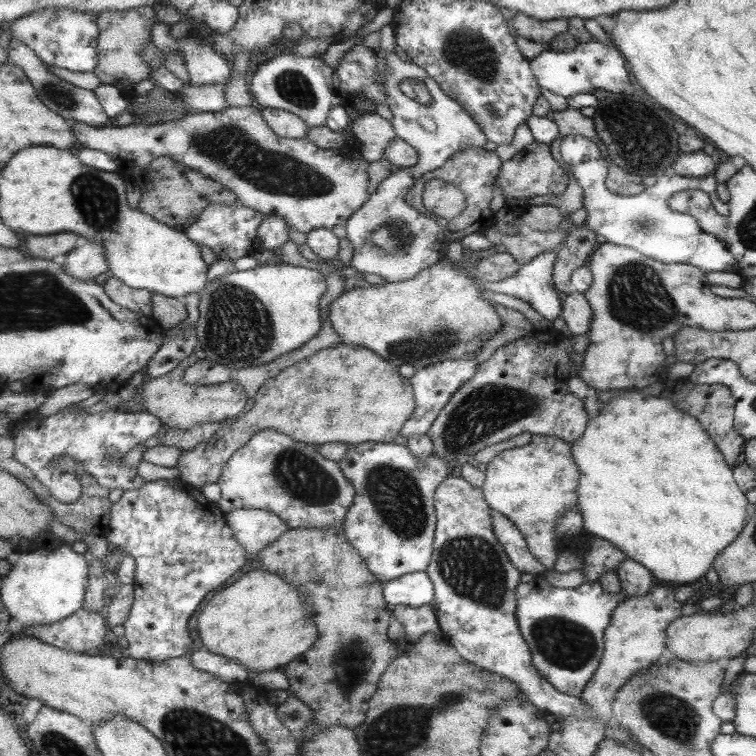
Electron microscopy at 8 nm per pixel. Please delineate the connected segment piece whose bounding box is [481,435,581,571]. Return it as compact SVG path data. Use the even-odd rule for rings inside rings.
M532 435L530 442L524 446L502 450L500 454L487 464L484 473L485 481L482 492L489 507L500 512L511 520L526 539L528 550L543 564L547 571L556 567L556 562L561 556L562 541L559 540L554 528L557 520L570 508L576 508L578 504L578 487L580 486L581 470L577 460L573 456L573 446L563 441L561 437Z

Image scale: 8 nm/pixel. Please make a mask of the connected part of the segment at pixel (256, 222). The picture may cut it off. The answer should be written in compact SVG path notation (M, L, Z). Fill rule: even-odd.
M236 199L231 205L212 204L200 213L198 220L185 233L198 246L204 245L212 249L218 260L236 260L256 249L257 230L265 216L265 213L258 212L257 209L248 208L240 199Z

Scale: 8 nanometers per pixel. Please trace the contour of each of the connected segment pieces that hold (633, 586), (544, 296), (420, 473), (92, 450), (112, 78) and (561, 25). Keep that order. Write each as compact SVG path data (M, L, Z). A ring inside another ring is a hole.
M627 558L614 568L614 571L620 579L621 589L628 594L628 597L639 598L653 589L653 573L635 560Z
M556 250L538 254L531 262L524 264L506 280L490 282L490 295L504 293L522 299L551 323L562 310L563 299L556 281L552 280L552 266L557 261Z
M399 440L392 443L350 445L338 464L356 489L356 498L349 514L345 516L342 528L346 538L369 565L370 572L383 584L410 573L426 572L433 560L433 540L436 538L437 511L434 494L442 481L450 475L448 462L434 454L426 458L426 461L419 461L405 442Z
M71 405L45 418L36 416L36 428L20 429L10 434L16 441L18 462L30 468L54 498L64 504L72 504L80 498L82 485L73 471L62 471L50 465L54 456L70 456L72 460L80 462L101 487L110 491L116 488L121 488L123 492L129 491L141 487L146 480L139 476L136 468L124 468L124 456L157 434L161 428L161 420L146 410L126 412L106 408L96 414L88 414L86 409L76 411L74 405Z
M153 6L138 7L132 9L126 9L125 11L102 11L100 17L97 18L97 24L100 26L101 34L98 40L97 49L100 62L94 74L100 80L100 85L118 86L122 84L122 90L128 90L133 88L138 82L146 80L150 75L150 65L142 59L142 48L144 44L151 40L153 26L158 23L156 13Z
M517 14L511 19L511 27L518 36L538 44L550 43L554 36L567 32L568 20L536 20L526 14Z

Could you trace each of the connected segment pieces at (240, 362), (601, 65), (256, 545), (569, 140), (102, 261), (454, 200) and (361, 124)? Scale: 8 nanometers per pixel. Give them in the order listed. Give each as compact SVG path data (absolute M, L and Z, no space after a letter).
M283 262L280 264L266 263L265 265L257 265L255 268L249 270L235 271L230 274L222 275L214 279L214 282L208 282L201 290L199 318L198 322L195 324L198 346L204 350L206 354L205 359L207 361L222 364L222 366L227 366L230 369L250 368L272 362L272 360L278 359L279 356L300 348L304 342L309 342L310 339L313 339L316 334L320 332L323 323L320 322L320 304L318 304L318 302L320 302L320 298L322 298L324 292L326 292L326 282L324 282L324 276L320 274L320 271L308 269L306 267L290 266L290 264Z
M593 37L586 43L580 43L571 52L556 52L551 49L542 51L533 59L533 70L538 84L542 88L568 98L578 93L593 94L596 88L603 88L609 93L624 92L631 84L625 57L611 42L598 42Z
M242 508L225 513L225 518L234 536L250 554L258 554L290 530L280 516L268 510Z
M566 136L561 143L564 162L572 166L574 178L584 189L582 206L586 208L587 217L584 225L602 236L602 242L636 249L638 253L664 264L691 264L708 272L736 272L740 270L740 262L733 256L732 250L713 233L706 232L696 217L689 213L674 212L669 204L670 198L678 192L698 190L707 192L713 207L718 214L729 214L729 203L717 195L717 178L713 175L701 178L688 178L675 174L662 174L654 186L646 188L641 194L622 196L612 193L608 186L610 174L609 161L602 160L602 152L598 146L584 136Z
M81 241L66 254L65 271L78 280L95 279L109 269L106 250L94 241Z
M431 179L423 191L423 205L438 217L452 219L462 216L468 201L456 185Z
M353 111L350 130L353 138L361 144L364 162L374 163L384 159L389 145L397 139L392 122L384 120L377 113L359 115Z

